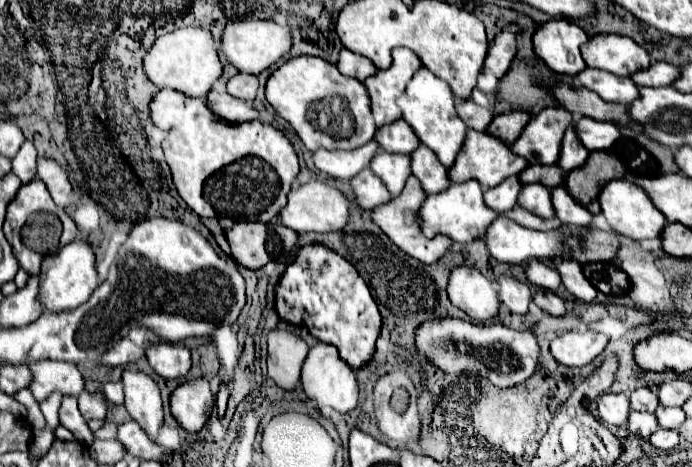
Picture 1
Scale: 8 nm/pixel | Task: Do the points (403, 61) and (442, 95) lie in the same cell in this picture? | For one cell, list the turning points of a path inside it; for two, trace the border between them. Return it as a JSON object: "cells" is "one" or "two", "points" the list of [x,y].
{"cells":"two","points":[[403,119],[403,112],[397,101],[403,96],[412,76],[420,68],[424,67]]}

